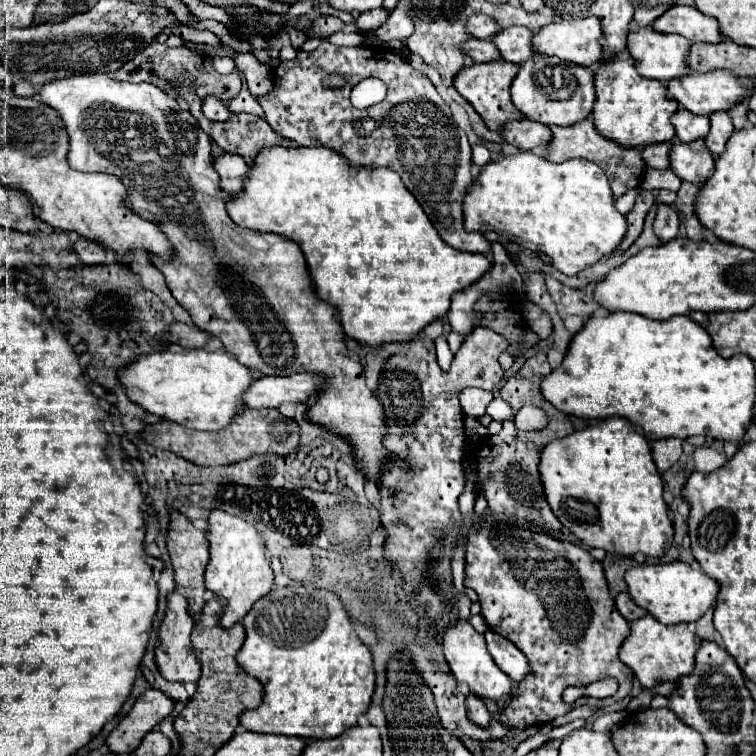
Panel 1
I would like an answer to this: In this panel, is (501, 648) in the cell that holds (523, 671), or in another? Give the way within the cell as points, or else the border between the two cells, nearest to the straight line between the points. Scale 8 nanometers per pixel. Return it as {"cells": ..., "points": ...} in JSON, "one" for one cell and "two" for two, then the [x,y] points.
{"cells":"one","points":[[515,664]]}

